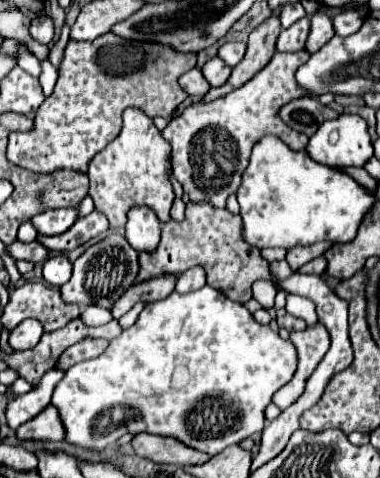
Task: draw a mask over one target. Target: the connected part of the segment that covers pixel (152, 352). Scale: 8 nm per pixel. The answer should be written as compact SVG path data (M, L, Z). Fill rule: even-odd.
M206 285L192 293L172 293L168 299L148 303L138 321L114 337L100 357L80 361L66 371L64 379L54 389L52 405L60 411L66 427L66 441L80 447L104 449L126 433L146 431L174 437L212 457L264 429L264 409L272 401L272 395L294 377L296 367L298 353L292 341L282 339L268 325L256 323L244 305L230 301L218 289ZM204 399L220 399L221 405L236 413L236 425L216 437L209 433L206 437L196 437L188 429L188 417L194 405Z

